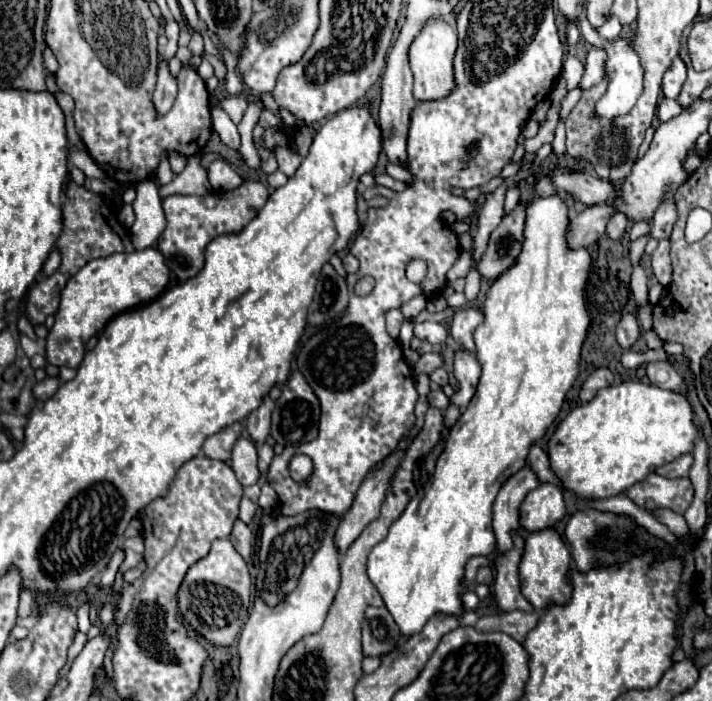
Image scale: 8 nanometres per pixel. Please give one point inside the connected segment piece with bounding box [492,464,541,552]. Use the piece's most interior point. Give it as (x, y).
(506, 506)

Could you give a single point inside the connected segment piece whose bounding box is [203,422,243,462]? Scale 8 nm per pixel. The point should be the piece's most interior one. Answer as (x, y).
(218, 446)

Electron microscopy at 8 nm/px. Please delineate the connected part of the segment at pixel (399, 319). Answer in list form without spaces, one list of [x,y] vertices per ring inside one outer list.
[[[389,310],[385,314],[385,320],[387,320],[387,332],[389,332],[389,336],[397,338],[399,336],[399,328],[401,328],[401,324],[405,320],[403,314],[401,314],[401,310]]]

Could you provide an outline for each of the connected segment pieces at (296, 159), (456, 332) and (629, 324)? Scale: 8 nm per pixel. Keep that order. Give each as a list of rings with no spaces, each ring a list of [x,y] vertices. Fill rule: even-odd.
[[[277,148],[277,162],[279,162],[279,170],[291,178],[291,174],[295,174],[295,170],[301,166],[303,158],[299,152],[291,150],[291,148]]]
[[[465,308],[465,310],[457,310],[453,314],[453,322],[451,322],[451,336],[455,338],[455,342],[465,348],[465,350],[475,350],[475,342],[473,342],[473,332],[475,328],[483,322],[483,310],[481,308]]]
[[[625,314],[625,316],[621,318],[621,322],[617,324],[617,330],[615,330],[615,336],[617,336],[619,346],[625,348],[625,350],[629,350],[629,348],[637,342],[639,334],[641,334],[641,332],[639,332],[639,322],[637,322],[637,318],[635,318],[633,314]]]

